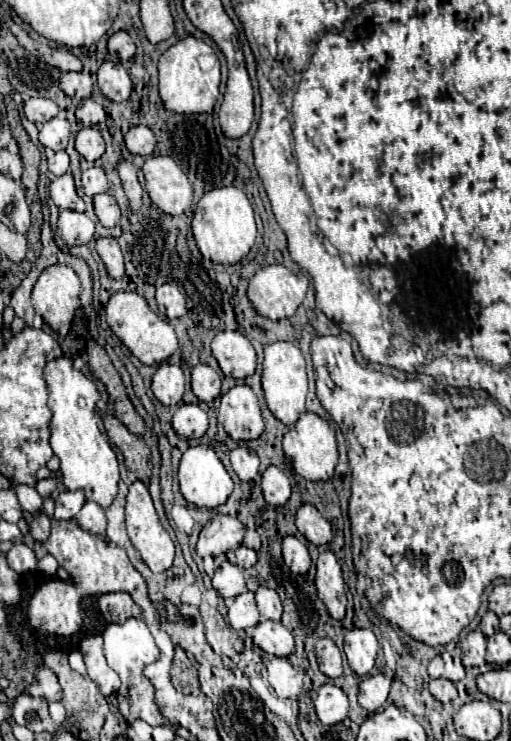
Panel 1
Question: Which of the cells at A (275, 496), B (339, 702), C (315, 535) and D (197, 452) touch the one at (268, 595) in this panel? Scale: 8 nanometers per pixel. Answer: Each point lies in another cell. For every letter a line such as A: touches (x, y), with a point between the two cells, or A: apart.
A: apart
B: apart
C: apart
D: apart

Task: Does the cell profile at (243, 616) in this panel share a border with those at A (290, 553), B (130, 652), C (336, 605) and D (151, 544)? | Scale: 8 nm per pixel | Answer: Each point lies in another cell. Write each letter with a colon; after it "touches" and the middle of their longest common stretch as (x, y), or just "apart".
A: apart
B: apart
C: apart
D: apart

